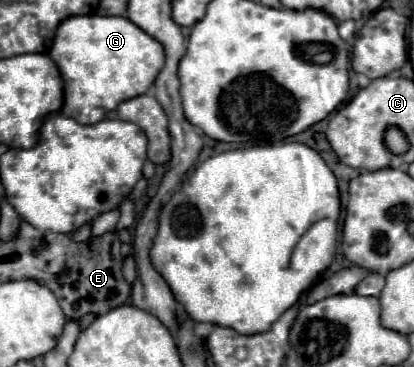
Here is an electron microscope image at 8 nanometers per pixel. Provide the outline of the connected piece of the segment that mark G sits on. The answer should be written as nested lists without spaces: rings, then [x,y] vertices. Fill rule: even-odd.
[[[71,16],[57,28],[49,52],[65,82],[63,114],[79,124],[95,124],[121,102],[145,94],[165,64],[163,46],[129,18],[121,16]]]

